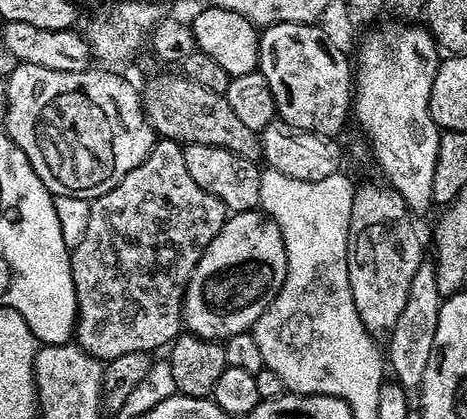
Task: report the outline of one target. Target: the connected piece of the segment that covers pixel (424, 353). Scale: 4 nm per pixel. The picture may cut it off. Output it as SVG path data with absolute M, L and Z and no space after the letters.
M424 260L410 283L406 306L398 317L391 333L387 335L386 362L390 374L395 381L404 387L405 391L419 391L422 376L426 372L426 364L430 364L430 352L434 352L434 332L438 328L438 312L442 296L438 292L436 267L431 261Z

